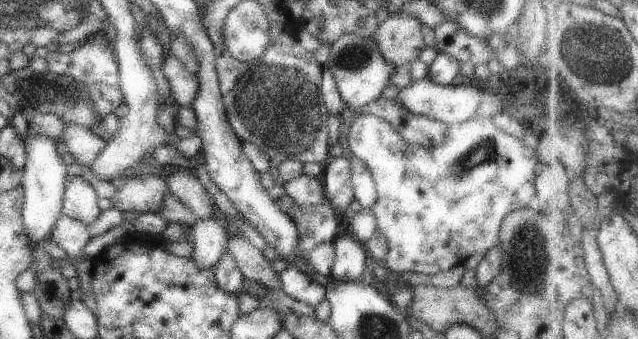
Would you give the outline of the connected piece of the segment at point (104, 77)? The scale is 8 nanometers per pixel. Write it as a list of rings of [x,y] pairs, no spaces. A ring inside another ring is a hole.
[[[95,34],[93,40],[86,43],[65,43],[59,46],[58,51],[49,52],[41,45],[36,49],[36,54],[46,60],[49,72],[56,75],[72,76],[90,92],[90,99],[94,102],[95,110],[103,120],[106,114],[112,113],[122,103],[122,90],[118,74],[118,62],[113,52],[107,48],[107,39],[104,34]]]

